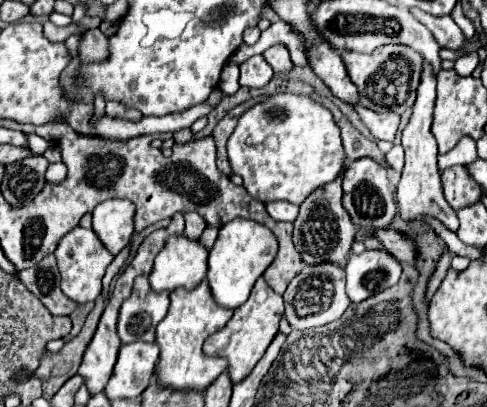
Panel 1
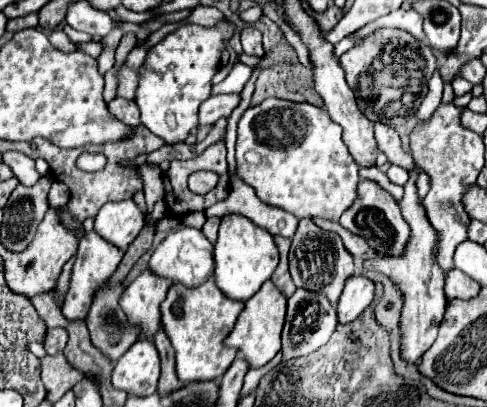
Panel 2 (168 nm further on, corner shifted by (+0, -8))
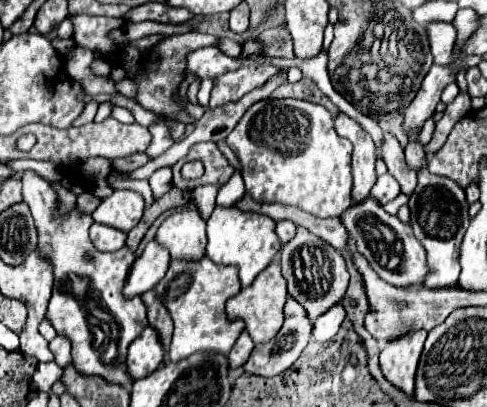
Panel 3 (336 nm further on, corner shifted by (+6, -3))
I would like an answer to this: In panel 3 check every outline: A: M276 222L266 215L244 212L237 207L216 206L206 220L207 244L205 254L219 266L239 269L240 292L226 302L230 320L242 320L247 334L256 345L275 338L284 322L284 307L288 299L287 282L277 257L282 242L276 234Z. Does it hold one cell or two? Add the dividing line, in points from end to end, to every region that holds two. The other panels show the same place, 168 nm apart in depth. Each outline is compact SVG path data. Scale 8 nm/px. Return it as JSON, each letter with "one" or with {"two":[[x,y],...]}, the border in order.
{"A":{"two":[[276,259],[273,259],[250,284],[241,287]]}}

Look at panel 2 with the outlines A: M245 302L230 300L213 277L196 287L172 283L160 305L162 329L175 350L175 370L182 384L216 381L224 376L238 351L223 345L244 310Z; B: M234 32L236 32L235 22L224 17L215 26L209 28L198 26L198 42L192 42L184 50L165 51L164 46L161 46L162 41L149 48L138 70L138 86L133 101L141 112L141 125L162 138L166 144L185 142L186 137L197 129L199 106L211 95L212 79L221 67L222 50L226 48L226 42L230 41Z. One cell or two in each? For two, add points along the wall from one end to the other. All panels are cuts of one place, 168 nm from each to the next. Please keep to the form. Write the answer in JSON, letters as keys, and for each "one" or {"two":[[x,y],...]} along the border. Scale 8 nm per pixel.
{"A":"one","B":"one"}

